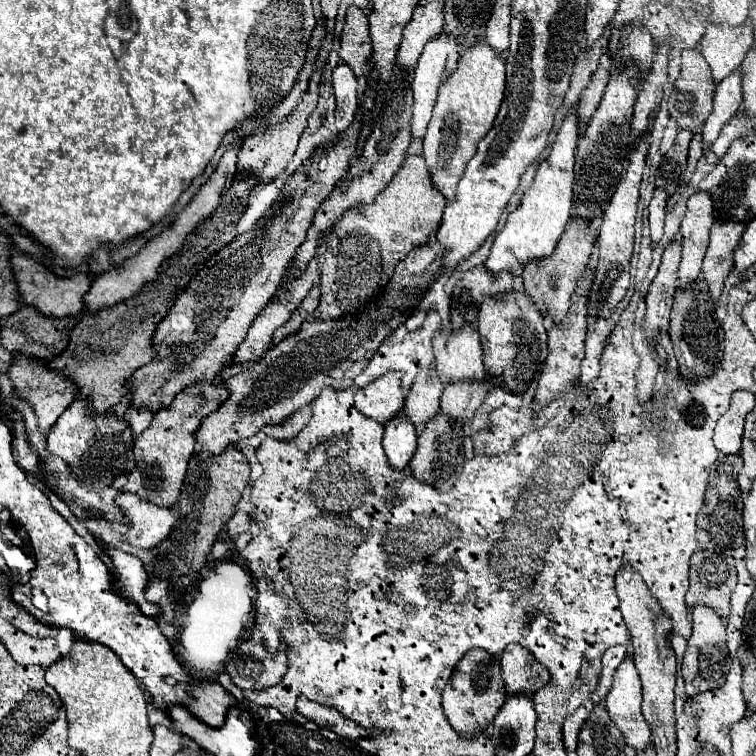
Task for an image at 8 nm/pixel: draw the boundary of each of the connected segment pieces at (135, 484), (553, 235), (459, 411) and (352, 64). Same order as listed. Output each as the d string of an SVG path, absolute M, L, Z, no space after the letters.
M218 375L214 383L198 383L188 387L188 393L180 393L168 409L162 409L154 415L150 427L134 443L136 469L128 475L128 483L122 487L122 493L134 493L144 501L162 507L174 507L182 489L190 455L194 453L196 445L192 433L200 427L200 421L214 409L218 409L218 405L228 397L220 379L222 377Z
M576 113L568 115L558 129L556 141L552 145L552 153L546 161L540 163L536 179L532 187L524 193L522 203L516 211L510 213L506 227L496 235L494 245L490 249L490 255L484 263L486 271L492 275L500 275L502 271L508 271L514 279L520 279L526 265L532 261L542 261L550 257L550 253L556 249L566 223L570 219L570 207L572 207L572 185L574 185L574 151L578 145L578 121Z
M484 377L482 385L450 385L450 389L444 389L442 393L440 411L450 419L460 421L462 425L472 421L478 407L486 399L488 383L490 379Z
M352 5L346 11L346 23L338 55L354 71L356 77L366 75L366 59L370 55L370 35L368 35L368 17L360 7Z

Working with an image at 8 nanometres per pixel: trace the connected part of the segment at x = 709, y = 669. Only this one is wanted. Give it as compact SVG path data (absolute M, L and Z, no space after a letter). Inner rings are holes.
M702 605L696 607L692 637L688 639L688 651L682 661L682 677L686 683L688 697L696 697L698 693L712 691L726 681L732 661L724 643L726 643L726 625L722 623L722 619L718 619L718 615L710 607L702 607Z

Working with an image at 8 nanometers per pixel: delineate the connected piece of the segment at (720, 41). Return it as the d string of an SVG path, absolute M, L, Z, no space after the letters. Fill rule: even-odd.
M708 25L700 41L700 53L710 65L714 81L722 81L740 69L752 45L754 37L750 37L750 25Z

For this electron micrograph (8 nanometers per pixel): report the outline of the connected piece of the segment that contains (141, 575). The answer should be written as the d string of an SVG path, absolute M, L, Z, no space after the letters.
M108 549L106 553L112 559L112 565L114 565L112 573L118 579L118 589L122 589L122 595L130 597L130 601L138 603L142 613L146 613L150 617L158 615L160 607L152 605L144 599L144 587L146 587L148 575L146 575L142 561L134 555L128 555L128 553L118 551L118 549Z

